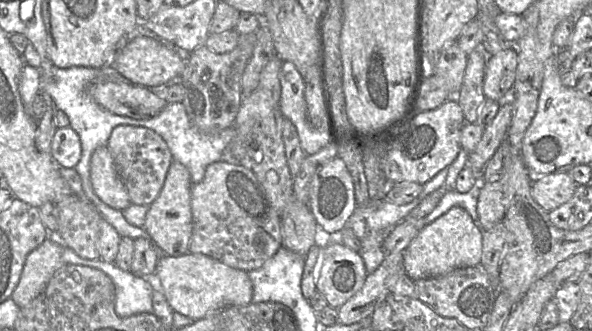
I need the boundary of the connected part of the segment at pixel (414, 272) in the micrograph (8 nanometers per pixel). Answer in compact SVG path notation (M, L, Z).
M454 206L447 213L423 227L403 251L405 272L413 281L446 274L456 268L481 264L482 230L462 207Z

